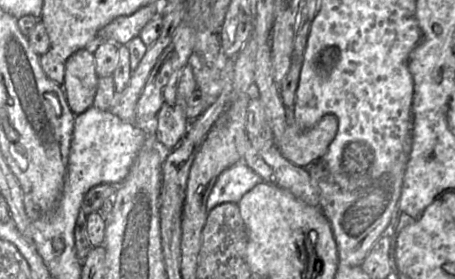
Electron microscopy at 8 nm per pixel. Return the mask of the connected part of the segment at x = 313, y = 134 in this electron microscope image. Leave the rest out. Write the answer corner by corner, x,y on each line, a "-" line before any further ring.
293,108
286,109
286,116
285,132
276,145
286,159
307,168
326,153
337,133
337,118
326,114
313,128
302,131
294,122

